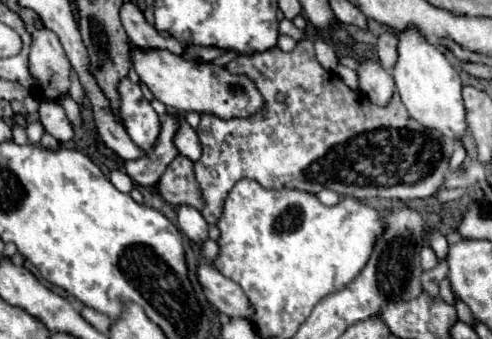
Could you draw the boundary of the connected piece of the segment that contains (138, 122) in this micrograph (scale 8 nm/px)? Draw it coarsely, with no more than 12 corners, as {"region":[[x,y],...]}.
{"region":[[120,81],[120,117],[126,133],[150,153],[160,117],[140,85]]}

